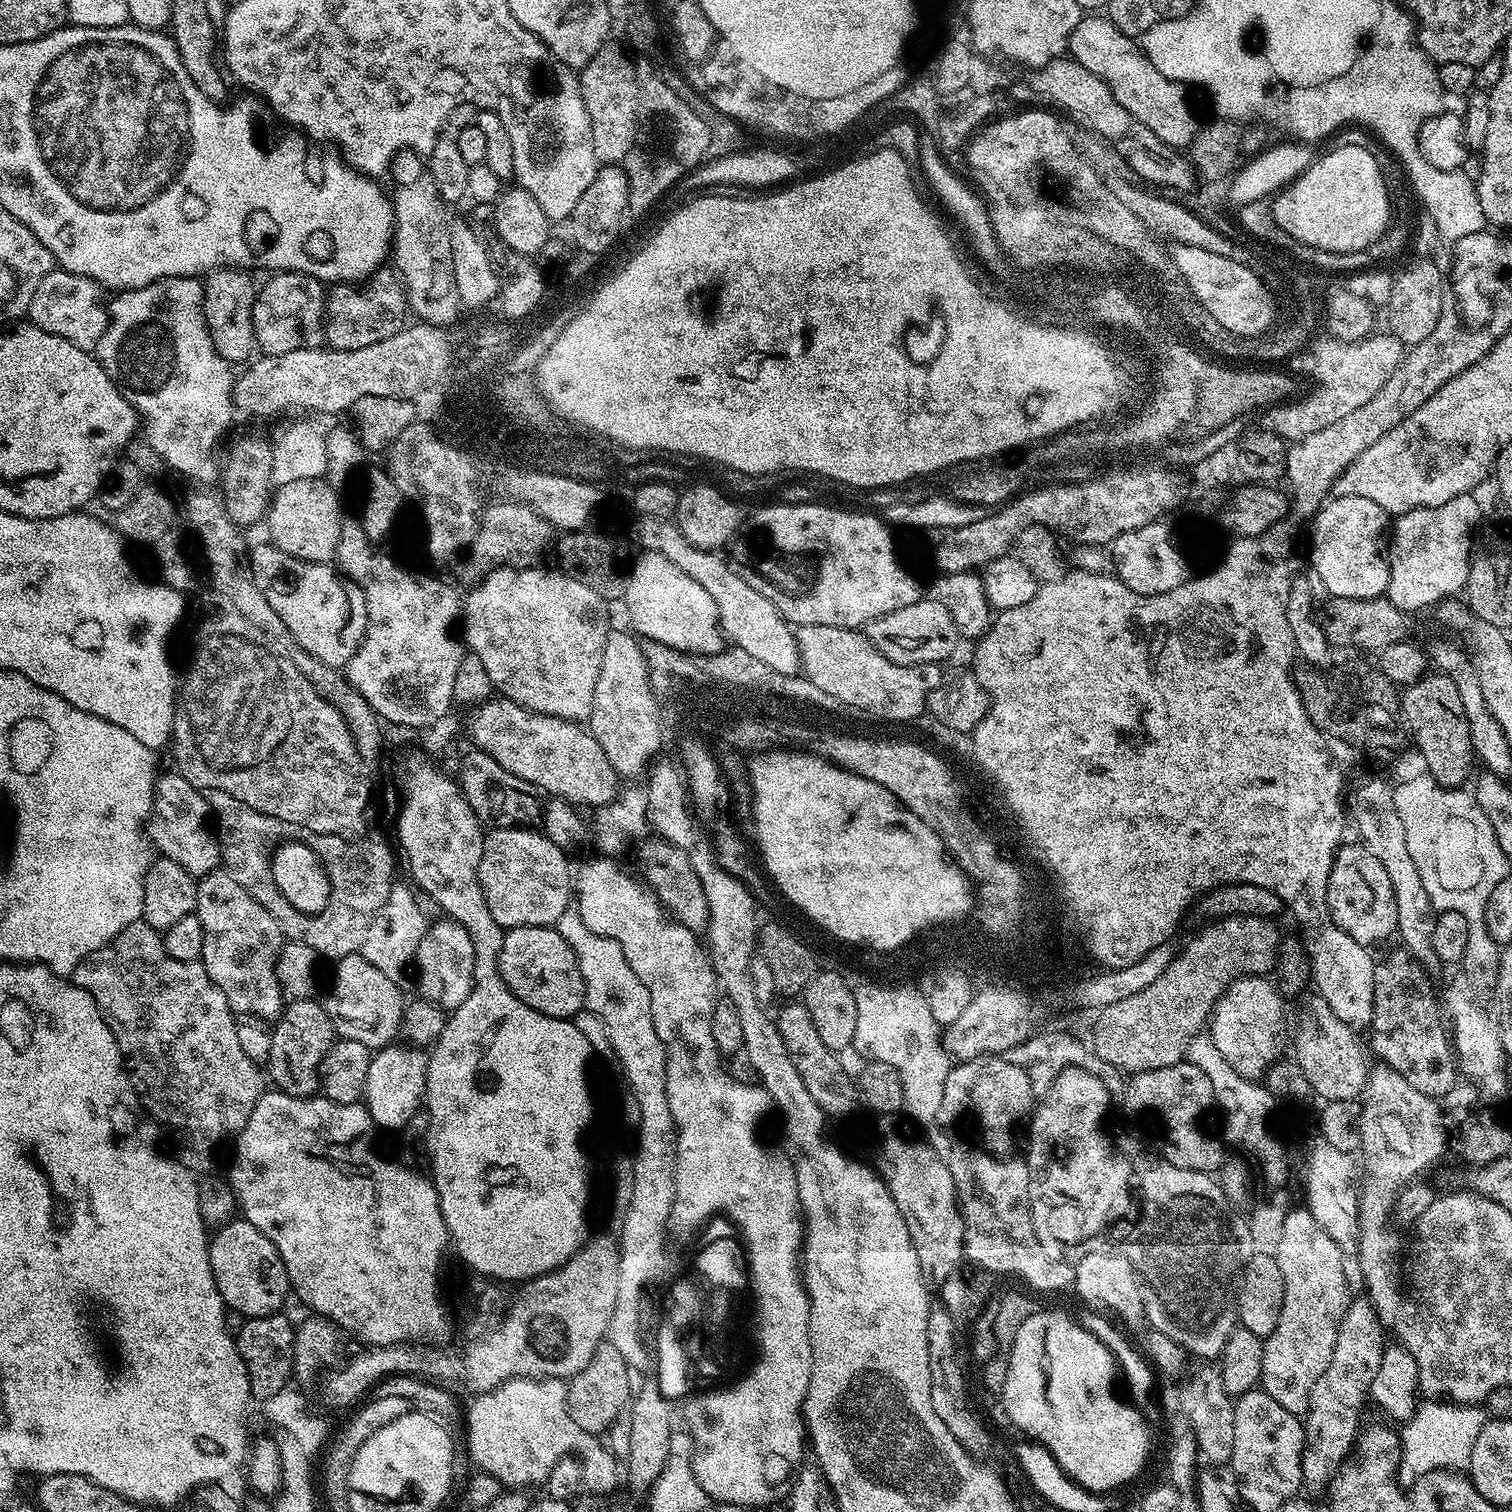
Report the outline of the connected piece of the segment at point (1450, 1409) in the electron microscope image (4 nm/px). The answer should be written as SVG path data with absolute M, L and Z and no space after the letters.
M1424 1402L1417 1407L1412 1419L1403 1425L1400 1438L1400 1466L1398 1476L1411 1486L1430 1472L1464 1470L1474 1450L1474 1438L1482 1430L1486 1419L1483 1407L1447 1402Z

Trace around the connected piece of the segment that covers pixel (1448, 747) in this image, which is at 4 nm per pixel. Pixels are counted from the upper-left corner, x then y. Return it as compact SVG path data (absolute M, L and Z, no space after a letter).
M1426 674L1420 680L1414 681L1412 684L1407 685L1399 693L1398 696L1398 712L1399 715L1402 717L1403 723L1406 725L1407 731L1410 733L1410 740L1416 743L1415 751L1418 753L1420 751L1420 756L1424 759L1424 764L1426 767L1427 775L1433 776L1436 781L1438 781L1443 788L1464 788L1467 785L1468 775L1469 780L1470 777L1473 775L1472 772L1472 764L1474 765L1474 753L1472 751L1472 743L1470 742L1470 722L1466 718L1466 710L1462 710L1462 698L1458 694L1458 686L1454 686L1454 682L1450 682L1450 678L1443 674L1435 674L1436 676L1432 676L1433 674Z

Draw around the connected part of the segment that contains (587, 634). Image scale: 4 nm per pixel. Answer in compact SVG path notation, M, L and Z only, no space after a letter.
M533 566L531 568L495 568L492 572L487 572L483 578L475 585L476 588L462 600L462 640L467 651L478 654L482 662L482 667L486 669L486 674L490 674L490 682L493 689L501 697L507 697L514 703L520 704L530 711L541 712L543 715L556 716L559 719L584 722L592 713L594 706L594 686L598 686L598 674L602 666L602 650L606 646L606 638L610 631L608 620L604 617L606 602L590 586L582 586L574 578L570 578L565 572L557 570L555 567L544 568L545 566Z

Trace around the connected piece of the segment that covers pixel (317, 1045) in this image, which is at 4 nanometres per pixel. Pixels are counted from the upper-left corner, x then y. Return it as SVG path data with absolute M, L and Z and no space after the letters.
M319 999L292 1000L271 1029L266 1072L279 1091L291 1096L314 1096L320 1092L320 1063L334 1043L332 1023Z

